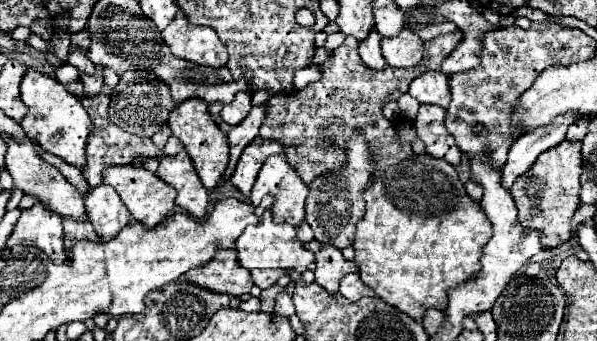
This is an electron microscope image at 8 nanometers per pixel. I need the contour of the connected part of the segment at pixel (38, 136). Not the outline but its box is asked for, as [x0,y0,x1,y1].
[21,68,93,168]

